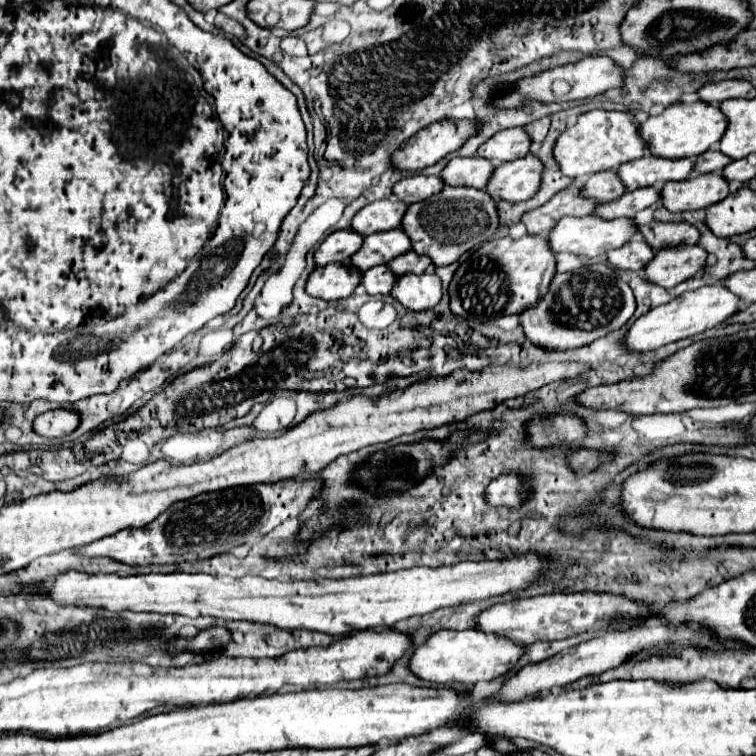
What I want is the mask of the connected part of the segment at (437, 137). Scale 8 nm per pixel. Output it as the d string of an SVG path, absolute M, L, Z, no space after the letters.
M440 119L428 127L424 127L422 131L418 131L414 137L410 137L394 155L392 155L392 163L394 167L402 169L402 171L420 171L428 165L438 163L442 157L446 157L448 153L460 149L472 135L476 135L480 131L482 123L476 119Z

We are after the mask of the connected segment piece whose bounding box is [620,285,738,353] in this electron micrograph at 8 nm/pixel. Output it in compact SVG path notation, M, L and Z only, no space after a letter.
M706 285L706 287L700 287L696 291L682 293L680 297L672 299L670 303L654 307L646 315L638 317L630 325L628 333L620 339L620 347L626 351L640 351L640 353L654 351L662 345L672 343L672 341L686 339L686 337L698 335L706 329L718 327L736 311L738 311L738 297L734 293L730 293L724 285Z

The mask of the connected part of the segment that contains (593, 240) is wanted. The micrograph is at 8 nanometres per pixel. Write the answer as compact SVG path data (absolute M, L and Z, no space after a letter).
M564 217L560 221L556 221L556 225L552 227L550 235L548 235L548 245L554 253L560 251L570 251L574 255L582 255L582 257L600 257L606 255L608 249L616 249L620 245L624 245L624 241L628 241L628 237L632 237L632 233L636 231L634 223L630 219L612 219L612 221L604 221L598 217Z

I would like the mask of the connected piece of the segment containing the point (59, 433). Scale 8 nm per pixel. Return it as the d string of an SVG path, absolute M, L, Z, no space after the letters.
M54 409L38 415L36 421L32 423L32 429L42 437L54 439L54 437L68 437L78 423L80 421L76 421L76 413L68 409Z

